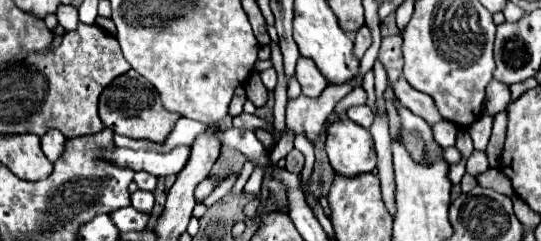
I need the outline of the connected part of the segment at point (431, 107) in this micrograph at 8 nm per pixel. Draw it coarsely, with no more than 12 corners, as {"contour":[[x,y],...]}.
{"contour":[[405,78],[391,84],[395,96],[429,124],[443,122],[431,96]]}

